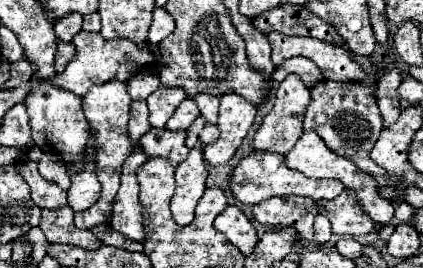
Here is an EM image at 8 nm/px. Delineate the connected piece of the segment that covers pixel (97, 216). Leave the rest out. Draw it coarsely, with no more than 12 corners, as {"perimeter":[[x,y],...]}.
{"perimeter":[[126,82],[82,98],[94,134],[102,194],[76,214],[78,228],[108,224],[122,162],[132,152]]}

